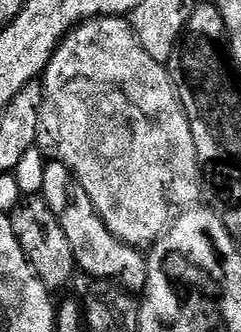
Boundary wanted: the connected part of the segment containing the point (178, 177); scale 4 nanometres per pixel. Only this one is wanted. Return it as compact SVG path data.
M100 17L89 19L86 23L80 23L72 29L60 42L58 49L47 64L43 84L43 104L41 105L41 121L37 129L38 148L48 160L64 163L75 179L89 193L89 201L97 209L97 213L105 221L109 233L118 237L122 243L130 243L135 249L143 249L154 244L155 240L171 226L173 220L180 213L194 208L200 202L199 199L199 154L197 145L193 145L193 129L189 125L189 117L179 100L179 94L175 91L175 80L172 72L164 64L153 61L145 49L141 49L141 41L135 35L135 29L130 22L123 17Z

